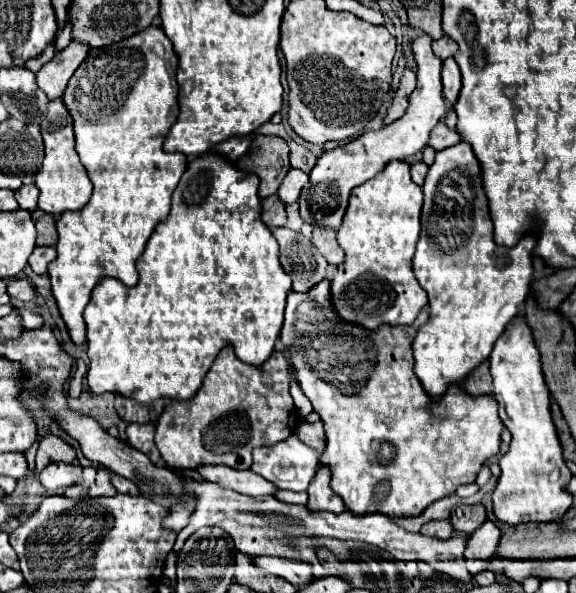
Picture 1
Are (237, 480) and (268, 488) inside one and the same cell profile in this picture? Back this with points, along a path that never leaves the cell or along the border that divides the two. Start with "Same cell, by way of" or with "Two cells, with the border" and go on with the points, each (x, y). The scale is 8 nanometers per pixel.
Same cell, by way of (252, 487)

